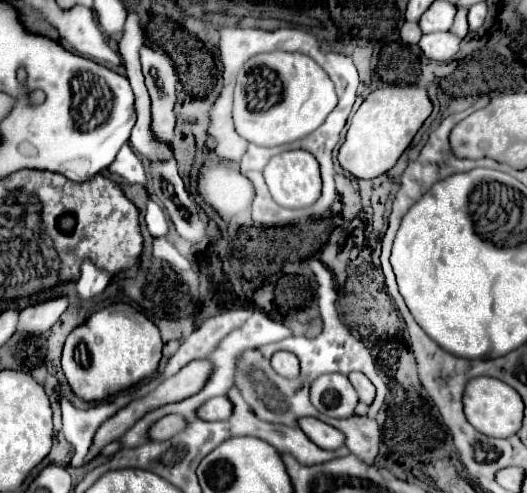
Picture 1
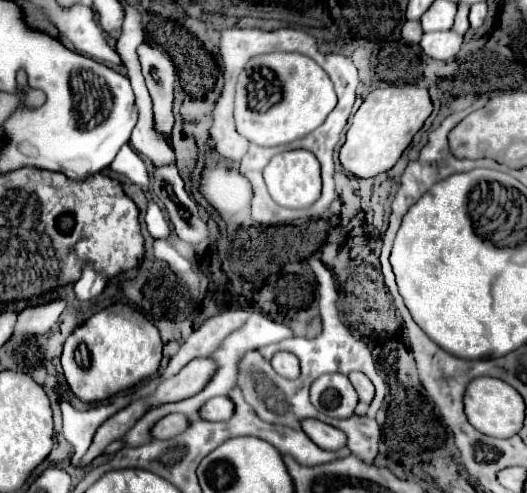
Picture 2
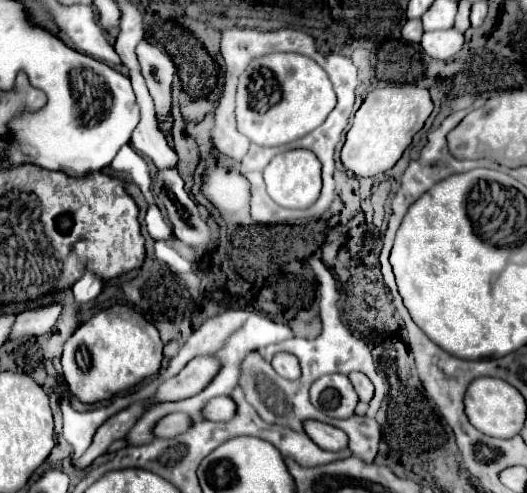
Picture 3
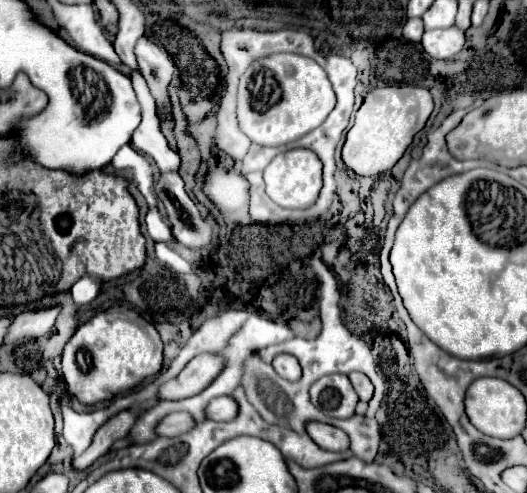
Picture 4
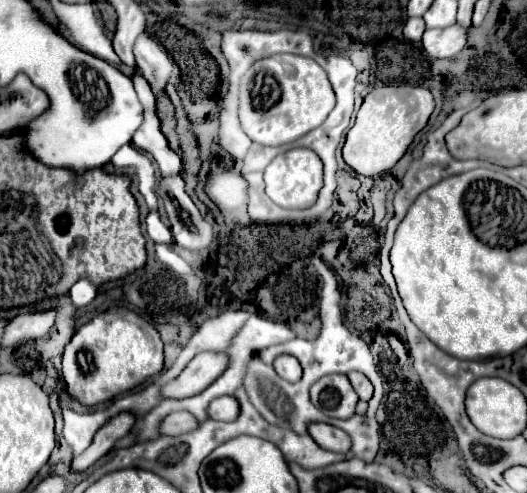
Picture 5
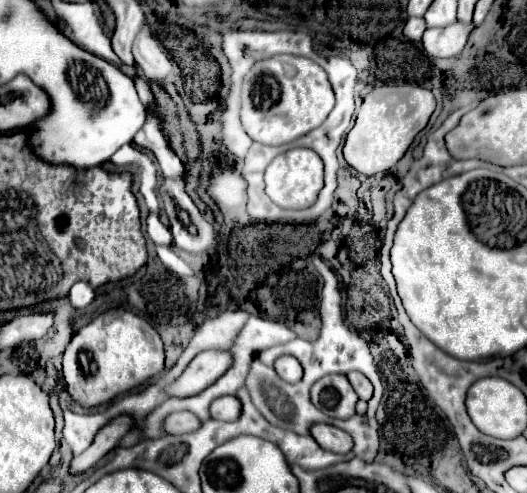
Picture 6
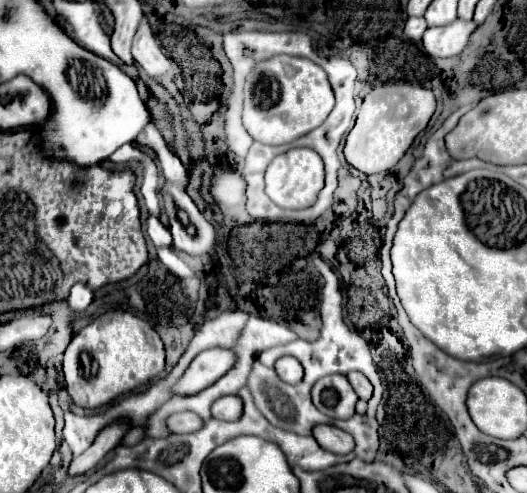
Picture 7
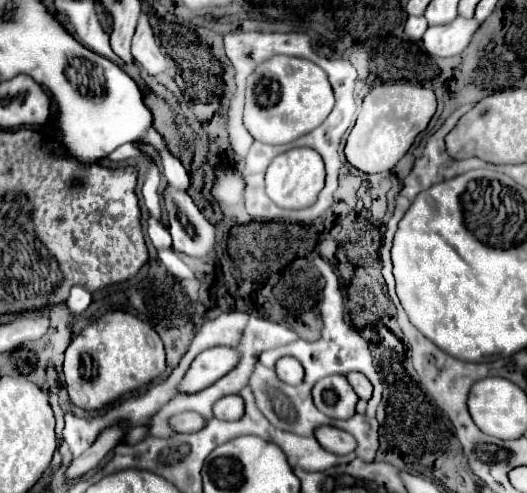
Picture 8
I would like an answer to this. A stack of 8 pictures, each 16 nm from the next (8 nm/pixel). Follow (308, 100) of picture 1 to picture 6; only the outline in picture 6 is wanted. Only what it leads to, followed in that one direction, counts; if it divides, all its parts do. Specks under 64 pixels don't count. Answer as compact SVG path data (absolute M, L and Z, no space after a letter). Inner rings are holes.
M276 54L256 62L242 80L240 122L246 134L266 146L282 146L318 128L334 108L334 92L326 72L308 58Z

